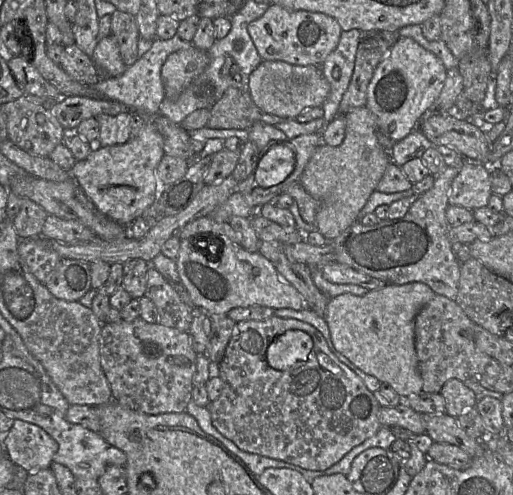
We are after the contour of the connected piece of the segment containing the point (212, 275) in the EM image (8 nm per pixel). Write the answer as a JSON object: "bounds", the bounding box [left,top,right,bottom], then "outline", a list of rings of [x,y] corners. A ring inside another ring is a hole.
{"bounds":[177,236,306,316],"outline":[[[226,236],[211,239],[181,239],[177,258],[177,271],[182,285],[188,291],[193,306],[210,316],[227,315],[236,307],[266,306],[273,309],[306,307],[304,299],[259,252],[249,252]]]}

